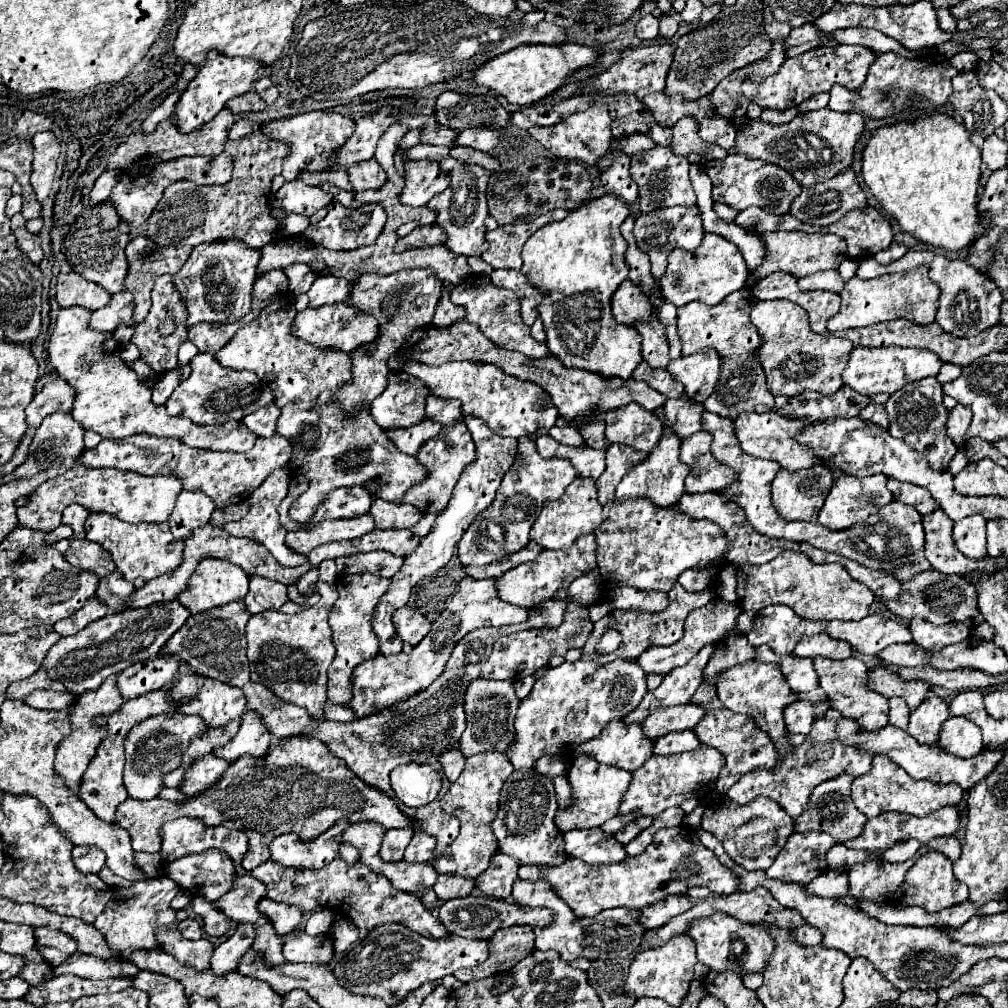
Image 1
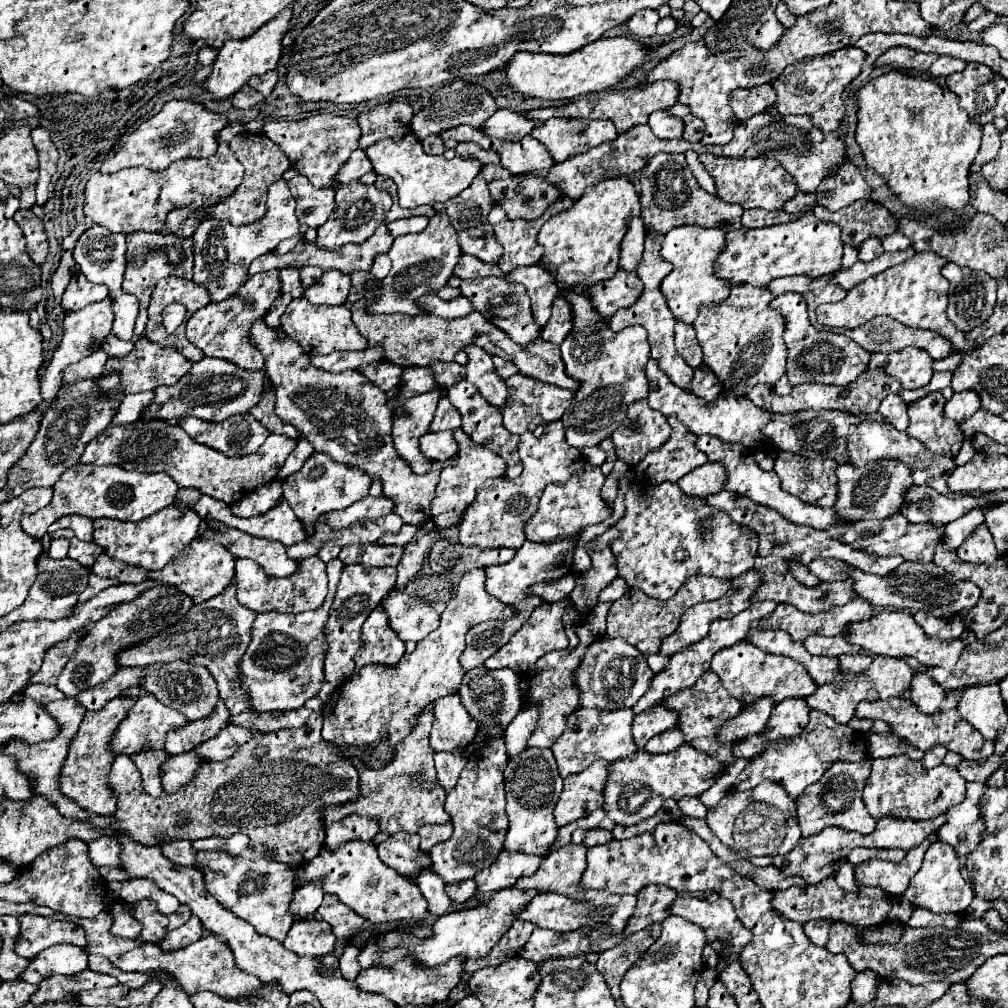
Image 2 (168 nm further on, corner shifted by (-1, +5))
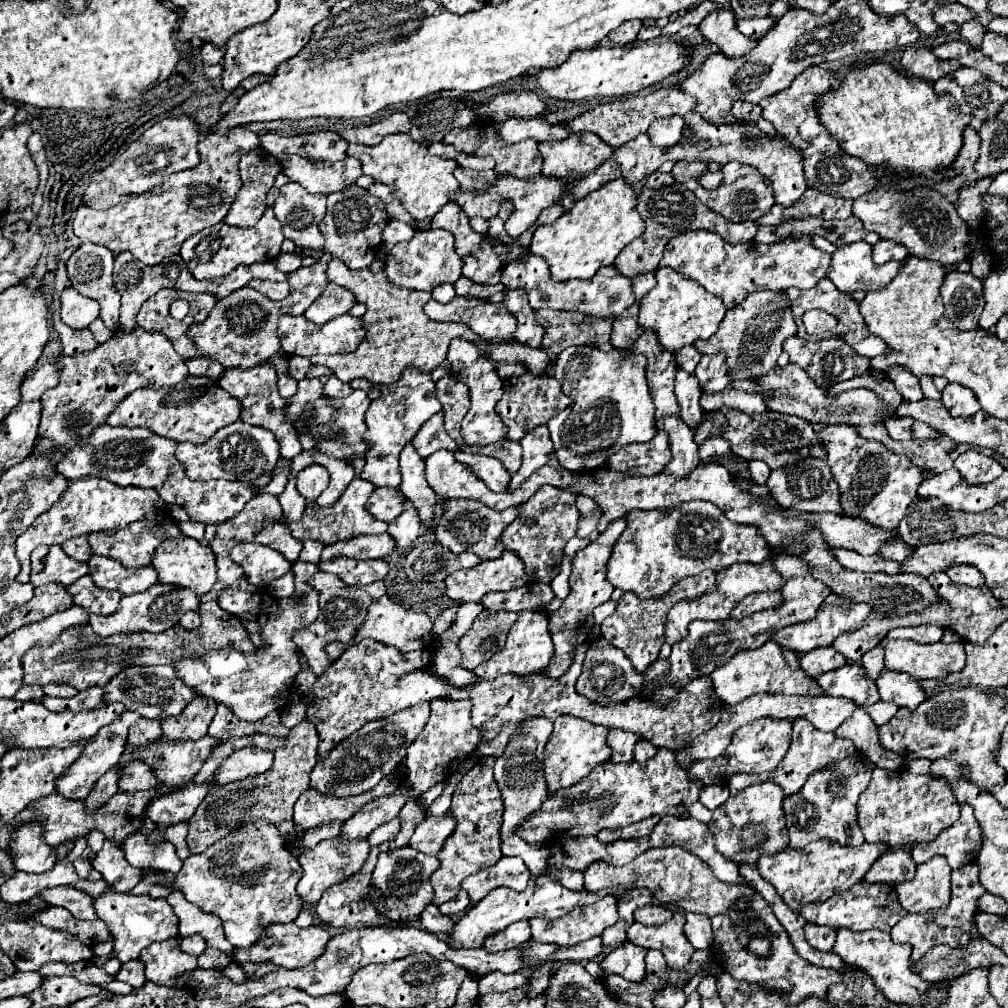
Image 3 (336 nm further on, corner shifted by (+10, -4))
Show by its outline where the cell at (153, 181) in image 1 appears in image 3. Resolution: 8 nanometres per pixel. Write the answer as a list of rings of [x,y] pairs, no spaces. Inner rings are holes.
[[[232,128],[232,132],[228,132],[228,136],[208,134],[200,142],[200,164],[192,170],[174,172],[174,174],[166,176],[164,184],[156,186],[152,192],[144,192],[140,196],[122,196],[122,200],[116,206],[106,208],[106,210],[88,208],[88,204],[80,202],[80,206],[76,208],[74,222],[72,222],[74,224],[74,234],[82,242],[94,242],[94,244],[106,246],[114,254],[120,254],[120,252],[128,250],[148,266],[160,264],[166,256],[178,254],[180,246],[186,238],[190,238],[192,234],[200,232],[204,228],[210,228],[210,226],[222,222],[222,218],[226,216],[232,200],[236,198],[236,192],[242,186],[240,174],[238,174],[238,160],[246,152],[246,148],[258,148],[258,146],[260,146],[258,134],[250,132],[248,128]]]

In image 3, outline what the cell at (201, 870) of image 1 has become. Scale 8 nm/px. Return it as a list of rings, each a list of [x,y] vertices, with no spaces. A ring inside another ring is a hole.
[[[142,832],[128,836],[122,844],[126,860],[136,868],[154,868],[154,870],[180,870],[180,858],[176,856],[176,848],[170,842],[148,844],[148,838]]]

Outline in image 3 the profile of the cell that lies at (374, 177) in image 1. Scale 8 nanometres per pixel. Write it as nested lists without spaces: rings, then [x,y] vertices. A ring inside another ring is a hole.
[[[290,156],[282,166],[282,172],[310,194],[340,192],[340,188],[354,184],[358,176],[362,176],[360,160],[356,158],[346,158],[336,164],[314,164],[306,158]]]

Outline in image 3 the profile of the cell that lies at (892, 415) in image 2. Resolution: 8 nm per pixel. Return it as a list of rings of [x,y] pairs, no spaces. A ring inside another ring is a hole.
[[[892,416],[884,422],[888,434],[894,438],[894,440],[910,440],[910,426],[912,426],[912,418],[902,418],[902,416]]]

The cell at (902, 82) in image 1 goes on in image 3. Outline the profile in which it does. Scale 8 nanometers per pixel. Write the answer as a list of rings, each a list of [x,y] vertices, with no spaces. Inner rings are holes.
[[[910,48],[902,58],[902,66],[910,74],[922,76],[930,82],[936,82],[958,68],[956,60],[938,60],[928,48],[916,48],[916,50]]]

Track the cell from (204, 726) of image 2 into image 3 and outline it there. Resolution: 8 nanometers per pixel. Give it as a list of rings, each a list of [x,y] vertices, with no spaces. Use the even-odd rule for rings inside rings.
[[[198,696],[188,708],[176,716],[162,720],[162,738],[168,742],[176,740],[200,740],[208,734],[208,726],[216,714],[216,700]]]

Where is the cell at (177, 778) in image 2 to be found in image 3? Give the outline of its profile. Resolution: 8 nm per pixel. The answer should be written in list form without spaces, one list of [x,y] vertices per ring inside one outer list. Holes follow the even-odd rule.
[[[132,762],[124,768],[122,776],[120,776],[120,790],[124,792],[138,792],[138,790],[150,790],[158,784],[156,780],[156,772],[152,772],[146,764],[142,762]]]

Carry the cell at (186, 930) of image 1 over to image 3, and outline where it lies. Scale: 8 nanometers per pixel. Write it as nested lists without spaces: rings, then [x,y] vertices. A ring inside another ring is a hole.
[[[174,936],[174,940],[156,942],[144,948],[140,960],[146,964],[146,980],[172,986],[176,976],[198,968],[198,962],[192,954],[180,952],[180,940],[180,936]]]

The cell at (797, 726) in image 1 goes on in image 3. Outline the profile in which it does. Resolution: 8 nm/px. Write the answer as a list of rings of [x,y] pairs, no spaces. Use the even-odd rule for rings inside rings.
[[[760,718],[756,722],[750,722],[742,728],[738,728],[724,754],[720,754],[718,758],[712,758],[712,760],[700,760],[700,762],[692,764],[688,768],[688,776],[704,782],[706,786],[710,786],[710,784],[724,786],[730,780],[730,776],[734,776],[738,772],[746,772],[746,774],[770,772],[786,756],[790,740],[792,740],[792,722],[776,720],[776,718]]]

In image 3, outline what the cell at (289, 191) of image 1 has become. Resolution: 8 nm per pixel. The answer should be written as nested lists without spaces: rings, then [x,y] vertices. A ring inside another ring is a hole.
[[[288,182],[280,188],[280,196],[274,202],[274,214],[276,214],[278,222],[282,224],[284,236],[290,238],[296,246],[308,246],[314,250],[322,248],[324,238],[318,230],[318,224],[326,214],[326,194],[310,194],[300,184]]]

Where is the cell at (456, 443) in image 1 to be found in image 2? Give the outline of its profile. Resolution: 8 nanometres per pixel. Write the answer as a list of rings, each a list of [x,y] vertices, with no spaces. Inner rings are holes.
[[[463,429],[455,431],[455,439],[459,443],[459,455],[455,459],[453,465],[445,465],[441,471],[441,479],[437,485],[437,493],[431,505],[431,513],[433,513],[433,523],[437,527],[455,527],[461,519],[461,515],[465,513],[465,509],[471,505],[471,501],[475,499],[475,489],[485,481],[485,479],[493,479],[493,477],[505,477],[507,465],[501,459],[499,453],[479,447],[477,443],[471,441],[469,435],[465,435]]]

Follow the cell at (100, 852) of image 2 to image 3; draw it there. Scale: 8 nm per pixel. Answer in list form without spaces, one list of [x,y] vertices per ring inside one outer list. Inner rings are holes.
[[[104,842],[102,850],[94,858],[94,868],[116,892],[130,892],[140,882],[142,874],[140,868],[134,868],[124,860],[122,848],[112,842]]]

